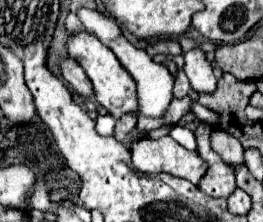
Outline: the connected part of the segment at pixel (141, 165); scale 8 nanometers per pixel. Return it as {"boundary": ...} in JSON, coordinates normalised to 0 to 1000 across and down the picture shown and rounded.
{"boundary":[[[646,613],[510,640],[502,730],[548,784],[631,775],[669,802],[700,802],[730,829],[760,829],[768,793],[791,766],[791,739],[753,703],[753,685],[707,676]]]}

